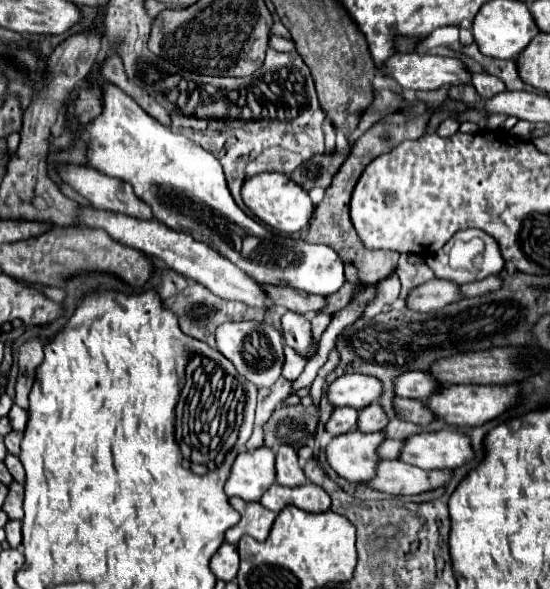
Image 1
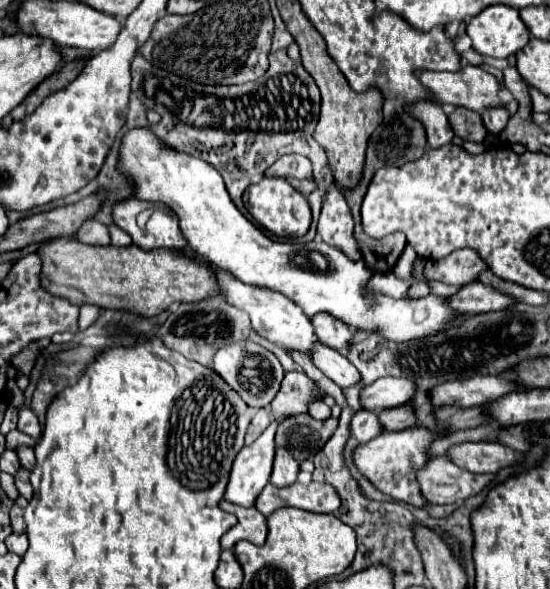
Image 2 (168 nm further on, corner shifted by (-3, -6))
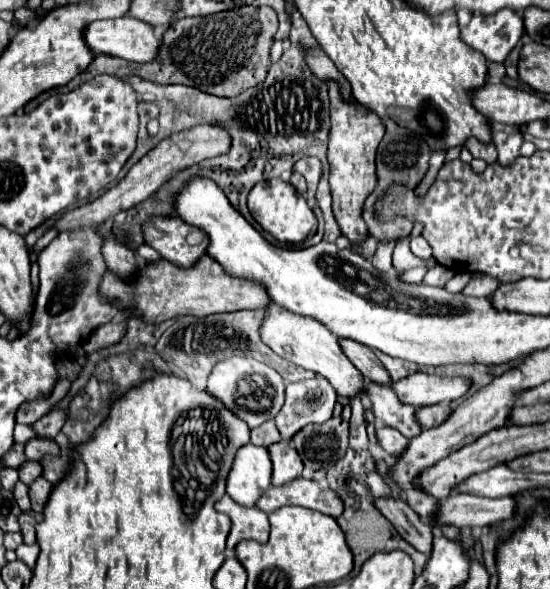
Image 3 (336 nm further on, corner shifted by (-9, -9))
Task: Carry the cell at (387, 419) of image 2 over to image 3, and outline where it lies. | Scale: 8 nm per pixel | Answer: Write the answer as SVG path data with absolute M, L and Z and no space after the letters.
M435 404L435 406L423 406L415 410L415 420L421 424L421 428L433 428L441 424L451 414L449 404Z

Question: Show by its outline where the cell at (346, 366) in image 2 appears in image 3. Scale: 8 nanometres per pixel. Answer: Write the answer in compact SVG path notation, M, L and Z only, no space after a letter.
M365 380L365 394L371 400L373 414L377 420L391 428L397 428L405 438L413 438L421 432L419 424L413 418L415 410L407 404L401 404L389 386Z

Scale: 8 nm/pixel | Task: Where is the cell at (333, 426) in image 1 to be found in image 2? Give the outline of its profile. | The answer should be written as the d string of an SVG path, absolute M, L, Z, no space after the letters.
M363 409L363 411L355 413L355 417L351 421L351 435L357 437L359 443L371 441L373 437L381 435L381 431L383 431L383 425L381 425L381 421L379 421L375 411Z

